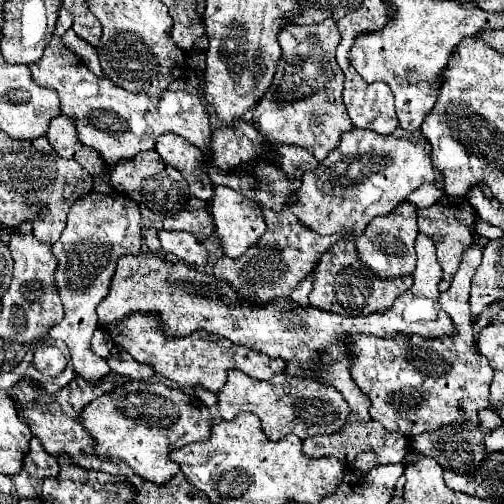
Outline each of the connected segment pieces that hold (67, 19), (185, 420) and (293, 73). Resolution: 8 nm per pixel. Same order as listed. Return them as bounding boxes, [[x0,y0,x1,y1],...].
[[55,8,73,36],[81,380,213,486],[253,18,353,160]]

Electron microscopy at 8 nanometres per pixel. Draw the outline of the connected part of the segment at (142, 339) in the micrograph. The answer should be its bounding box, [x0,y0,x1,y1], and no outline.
[107,314,287,392]

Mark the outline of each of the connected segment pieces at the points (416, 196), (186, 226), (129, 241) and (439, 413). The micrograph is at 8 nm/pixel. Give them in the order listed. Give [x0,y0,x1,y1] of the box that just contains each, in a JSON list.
[[407,184,443,208],[163,206,213,240],[49,190,141,380],[345,248,493,438]]

